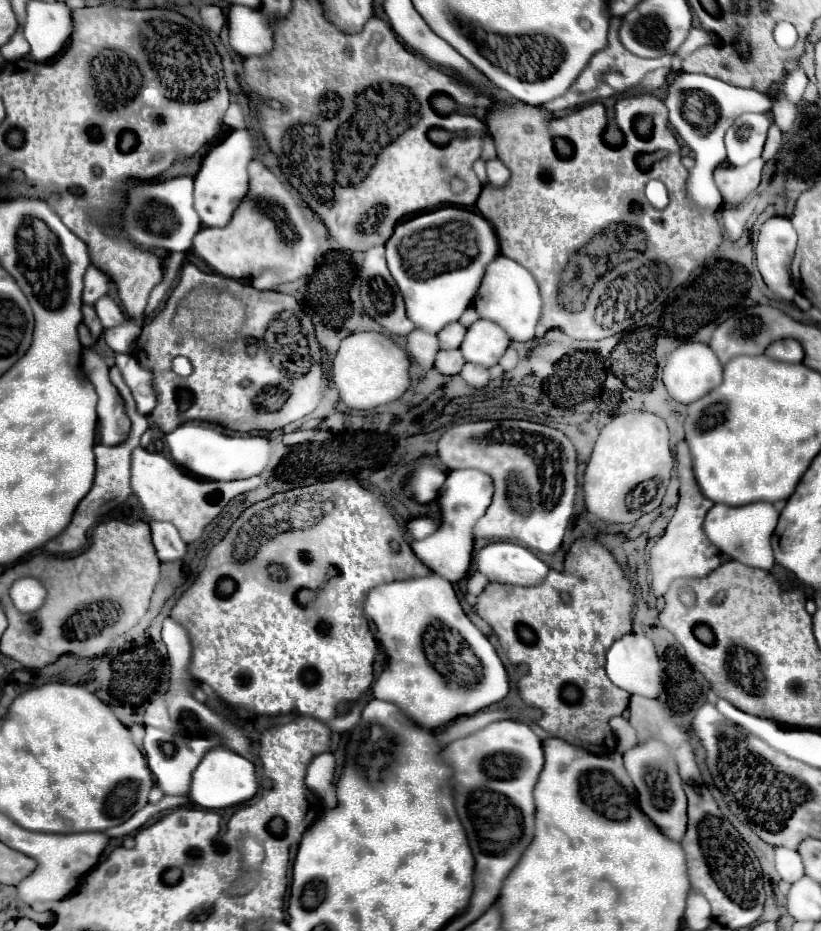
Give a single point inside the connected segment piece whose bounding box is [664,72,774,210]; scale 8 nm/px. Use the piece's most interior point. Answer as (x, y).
(701, 108)

